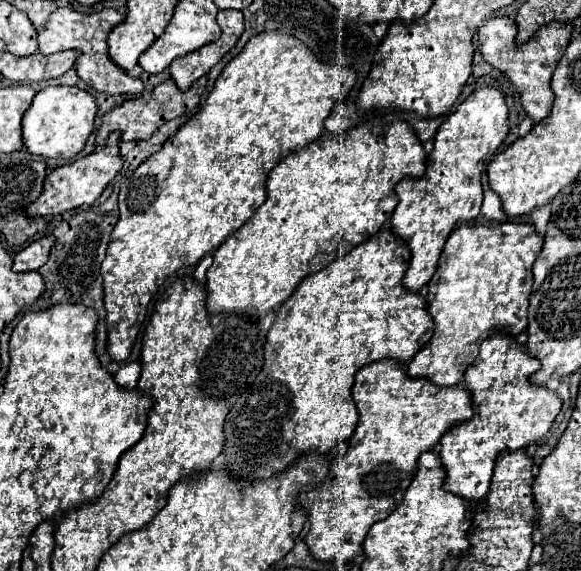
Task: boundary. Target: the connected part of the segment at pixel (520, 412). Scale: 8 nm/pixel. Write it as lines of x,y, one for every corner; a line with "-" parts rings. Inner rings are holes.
493,335
481,343
481,351
473,365
465,371
465,389
471,393
473,401
473,419
469,423
461,423
461,427
453,427
453,431
447,431
441,437
439,457
445,469
445,483
443,487
447,491
453,491
455,495
463,497
465,501
479,501
479,497
485,497
489,493
489,481
493,473
493,465
503,451
521,451
529,443
537,443
545,437
545,433
551,429
555,417
561,411
561,399
557,395
551,395
547,387
535,387
529,385
529,375
539,369
539,361
527,353
527,349
521,349
515,339
509,339
509,335

